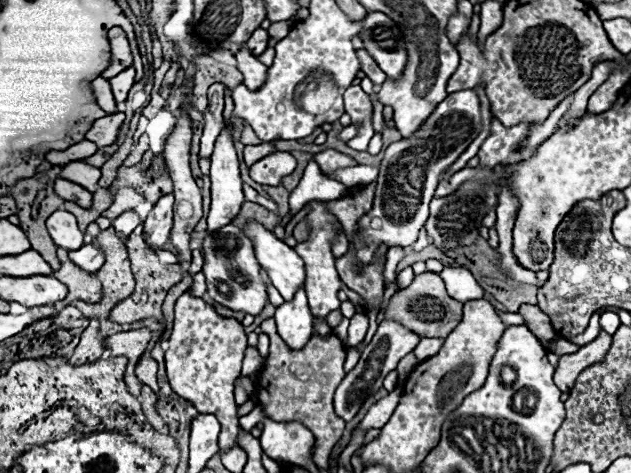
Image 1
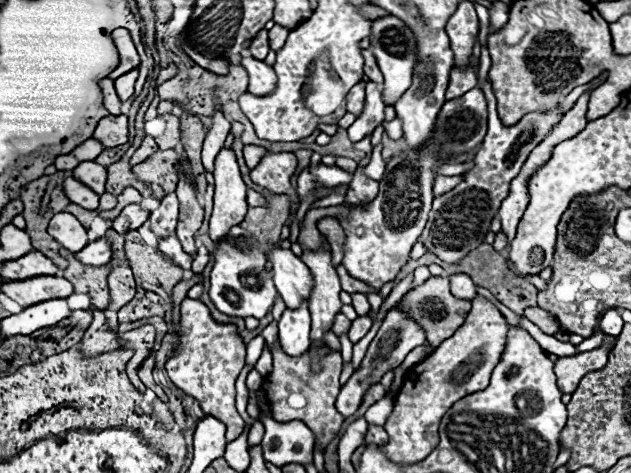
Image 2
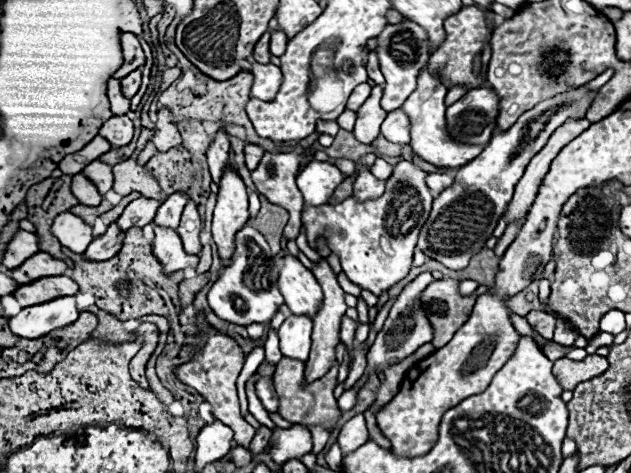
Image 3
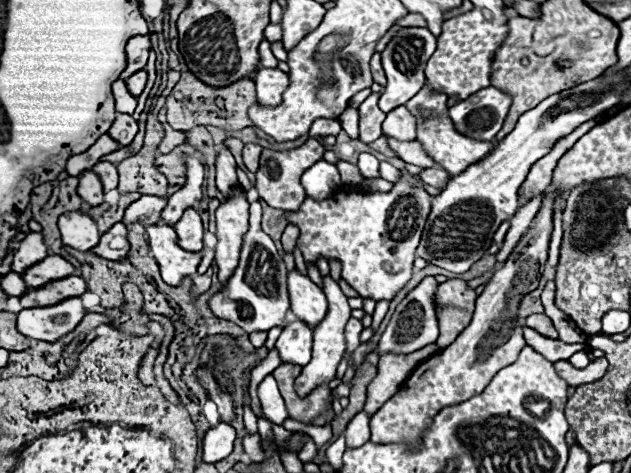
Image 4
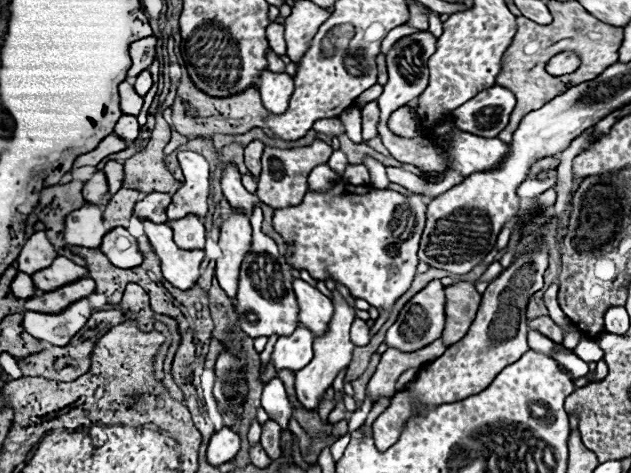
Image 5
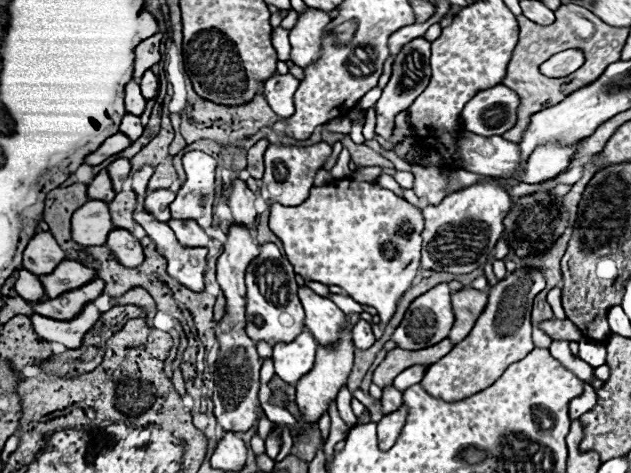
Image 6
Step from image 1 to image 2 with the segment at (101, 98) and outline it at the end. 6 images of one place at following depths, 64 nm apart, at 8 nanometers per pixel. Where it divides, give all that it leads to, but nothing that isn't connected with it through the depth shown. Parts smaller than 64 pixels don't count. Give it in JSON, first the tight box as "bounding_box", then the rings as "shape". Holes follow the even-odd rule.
{"bounding_box":[100,78,122,112],"shape":[[[104,78],[100,82],[102,86],[102,94],[104,94],[104,106],[108,108],[108,112],[122,112],[122,102],[116,94],[116,88],[114,88],[114,80],[110,78]]]}

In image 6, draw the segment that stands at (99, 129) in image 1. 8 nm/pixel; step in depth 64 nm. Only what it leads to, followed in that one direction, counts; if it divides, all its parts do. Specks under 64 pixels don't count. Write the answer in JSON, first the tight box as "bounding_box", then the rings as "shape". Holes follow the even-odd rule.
{"bounding_box":[120,114,144,140],"shape":[[[126,114],[122,118],[122,124],[120,124],[120,132],[124,132],[126,136],[130,136],[130,140],[138,140],[144,132],[144,126],[140,122],[140,116],[134,116],[134,114]]]}

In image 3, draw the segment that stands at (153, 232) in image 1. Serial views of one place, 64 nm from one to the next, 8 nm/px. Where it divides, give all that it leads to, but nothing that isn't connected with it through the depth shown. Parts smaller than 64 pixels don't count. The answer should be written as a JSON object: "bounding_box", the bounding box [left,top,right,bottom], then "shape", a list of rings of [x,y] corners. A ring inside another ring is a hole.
{"bounding_box":[154,192,190,228],"shape":[[[174,192],[174,194],[170,194],[162,202],[162,206],[158,208],[154,224],[156,226],[166,226],[166,228],[178,228],[182,208],[184,208],[184,204],[188,204],[188,200],[190,200],[188,192]]]}

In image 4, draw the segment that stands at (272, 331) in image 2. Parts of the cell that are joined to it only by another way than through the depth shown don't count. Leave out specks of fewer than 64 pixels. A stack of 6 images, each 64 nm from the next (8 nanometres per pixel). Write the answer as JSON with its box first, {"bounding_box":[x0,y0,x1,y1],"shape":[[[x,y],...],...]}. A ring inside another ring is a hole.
{"bounding_box":[248,347,281,417],"shape":[[[274,347],[268,351],[267,356],[261,361],[261,363],[252,370],[251,381],[248,386],[248,394],[252,399],[251,408],[253,412],[258,416],[262,417],[261,405],[257,396],[257,387],[259,383],[268,375],[273,372],[281,364],[281,360],[278,351]]]}

